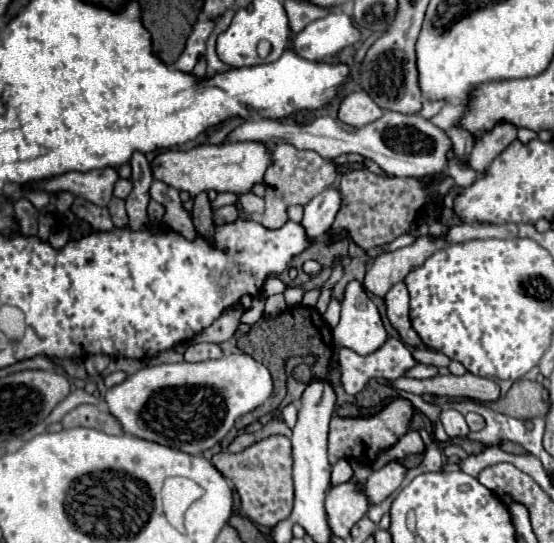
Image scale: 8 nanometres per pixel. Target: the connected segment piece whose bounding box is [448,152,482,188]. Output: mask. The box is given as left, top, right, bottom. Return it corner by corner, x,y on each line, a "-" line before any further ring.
452,152
448,154
448,158
450,158
450,166
448,166
448,174
452,176
452,180
460,186
460,188
464,188
464,186
470,186
476,178
480,178
482,174
480,172
476,172
476,170
462,170
454,160
452,160

